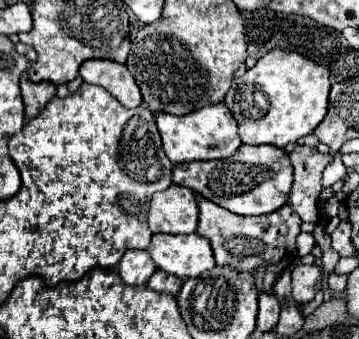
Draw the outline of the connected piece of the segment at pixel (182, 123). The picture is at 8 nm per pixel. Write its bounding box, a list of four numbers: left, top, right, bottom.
[156,102,242,164]

